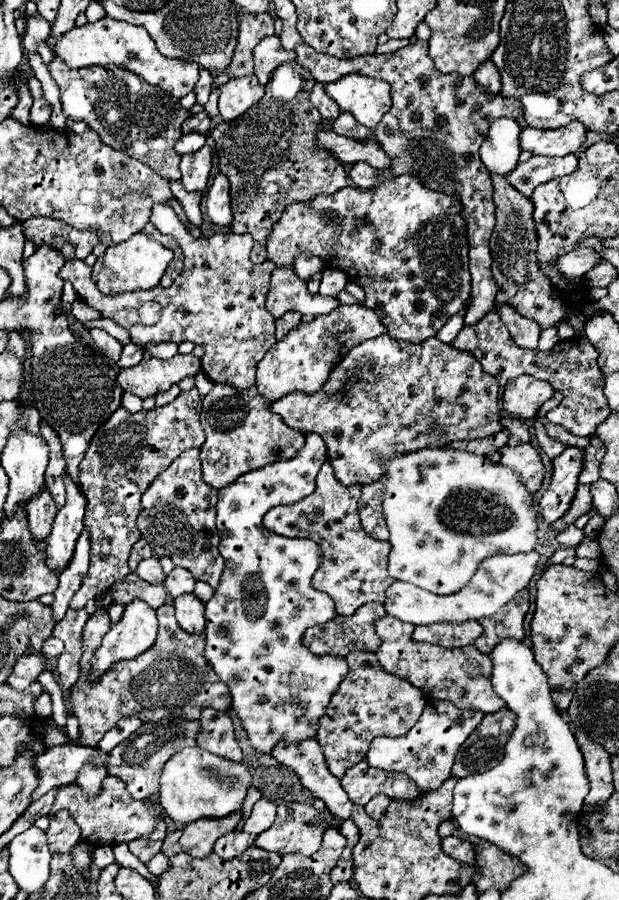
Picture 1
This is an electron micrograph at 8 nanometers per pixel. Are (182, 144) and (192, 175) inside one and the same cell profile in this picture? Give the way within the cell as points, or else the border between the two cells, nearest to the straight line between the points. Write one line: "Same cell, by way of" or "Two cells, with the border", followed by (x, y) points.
Two cells, with the border (182, 156), (198, 151), (199, 149), (201, 149), (201, 147), (203, 147), (203, 145), (206, 145), (208, 142)

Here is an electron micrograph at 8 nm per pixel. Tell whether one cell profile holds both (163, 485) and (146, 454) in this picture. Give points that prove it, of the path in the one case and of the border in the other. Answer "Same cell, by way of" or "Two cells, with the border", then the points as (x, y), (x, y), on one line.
Two cells, with the border (142, 538), (136, 522), (140, 513), (141, 499), (145, 491), (183, 451), (200, 448)

